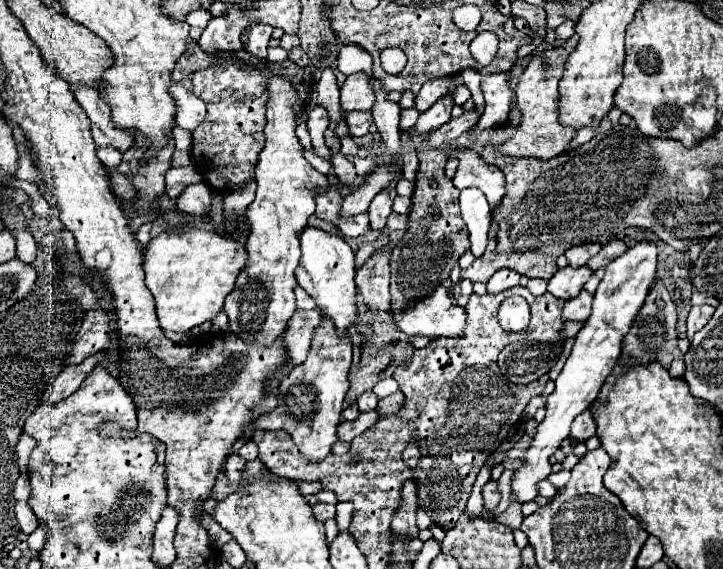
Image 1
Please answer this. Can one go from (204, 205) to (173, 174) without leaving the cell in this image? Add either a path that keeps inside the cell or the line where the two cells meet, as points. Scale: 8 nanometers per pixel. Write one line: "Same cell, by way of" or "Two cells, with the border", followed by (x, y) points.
Two cells, with the border (175, 202), (178, 200), (178, 197), (180, 197), (180, 195), (182, 194), (182, 191), (184, 191), (184, 189), (188, 187), (188, 185), (203, 182)

